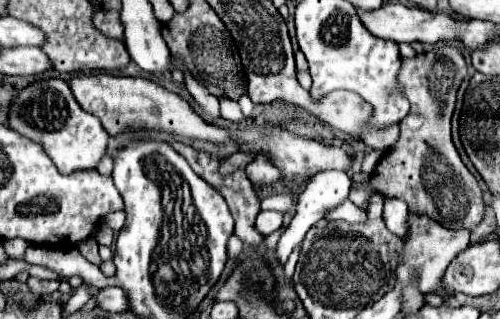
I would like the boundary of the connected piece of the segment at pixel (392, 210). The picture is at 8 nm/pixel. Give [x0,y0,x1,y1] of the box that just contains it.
[384,200,408,238]

